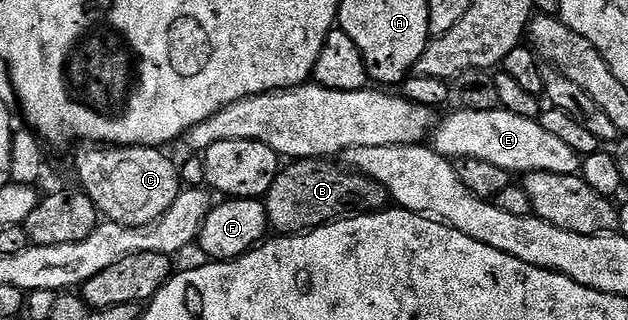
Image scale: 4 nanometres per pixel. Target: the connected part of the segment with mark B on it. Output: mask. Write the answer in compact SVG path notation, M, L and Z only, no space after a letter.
M327 158L298 159L280 170L274 185L270 185L268 194L262 199L273 232L280 235L304 235L337 219L372 215L389 206L389 193L381 183L351 169L339 171L332 163L335 162Z

